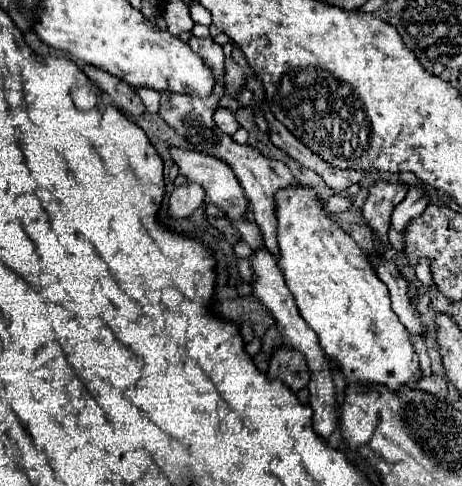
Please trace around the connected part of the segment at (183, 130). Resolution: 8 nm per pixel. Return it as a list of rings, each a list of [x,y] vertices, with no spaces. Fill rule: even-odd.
[[[212,51],[210,53],[210,67],[214,69],[216,73],[216,87],[214,87],[214,93],[206,99],[200,99],[200,97],[188,97],[188,95],[178,95],[178,93],[168,93],[164,91],[162,93],[162,107],[160,107],[160,117],[182,137],[186,137],[192,145],[198,145],[202,153],[208,153],[212,157],[218,157],[226,163],[230,163],[230,167],[234,169],[238,181],[242,183],[244,187],[244,193],[246,197],[250,199],[250,205],[252,205],[252,217],[254,221],[258,223],[260,231],[262,231],[262,237],[264,237],[264,245],[266,249],[276,257],[280,259],[278,255],[278,241],[276,241],[276,229],[278,229],[278,219],[276,219],[276,191],[280,189],[286,189],[286,187],[292,187],[292,185],[298,185],[298,181],[292,177],[290,169],[282,163],[282,161],[274,161],[274,159],[266,159],[264,155],[260,155],[260,151],[256,151],[254,147],[250,145],[238,145],[230,139],[230,135],[222,133],[220,129],[216,129],[214,125],[214,111],[216,111],[216,105],[224,93],[224,53],[222,51]]]

